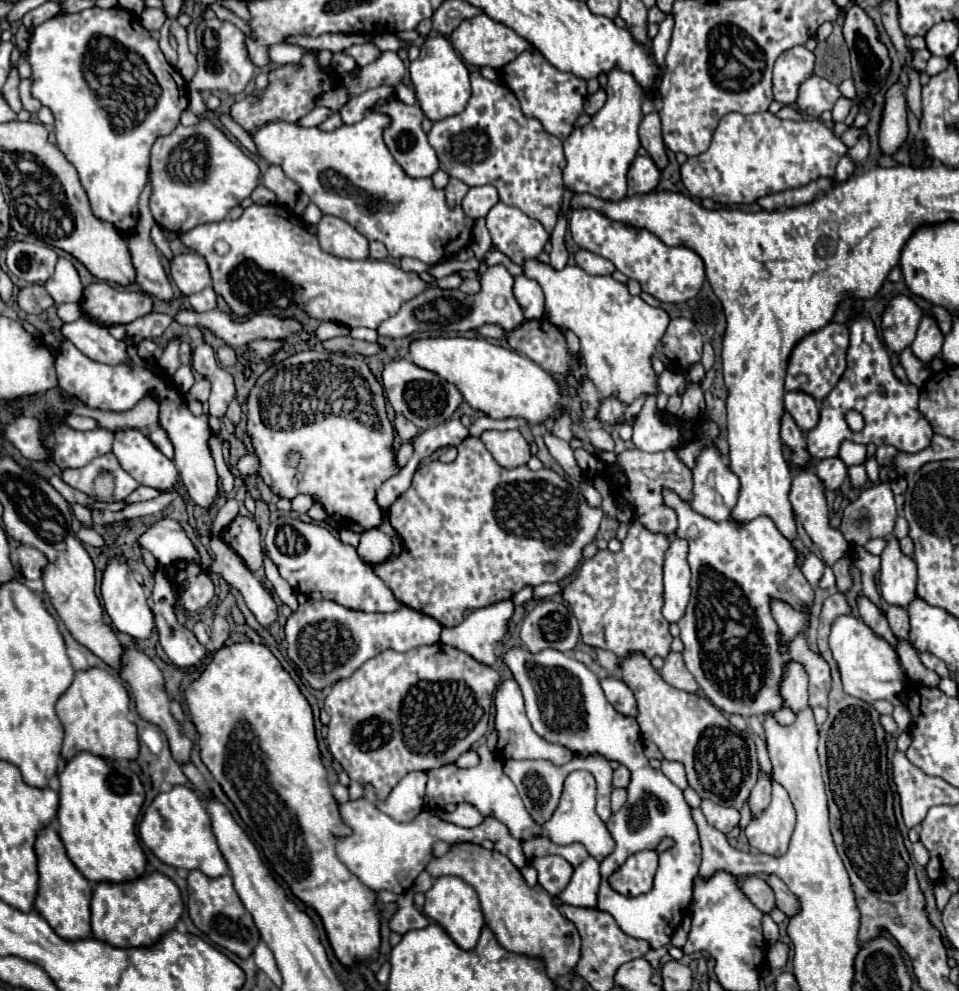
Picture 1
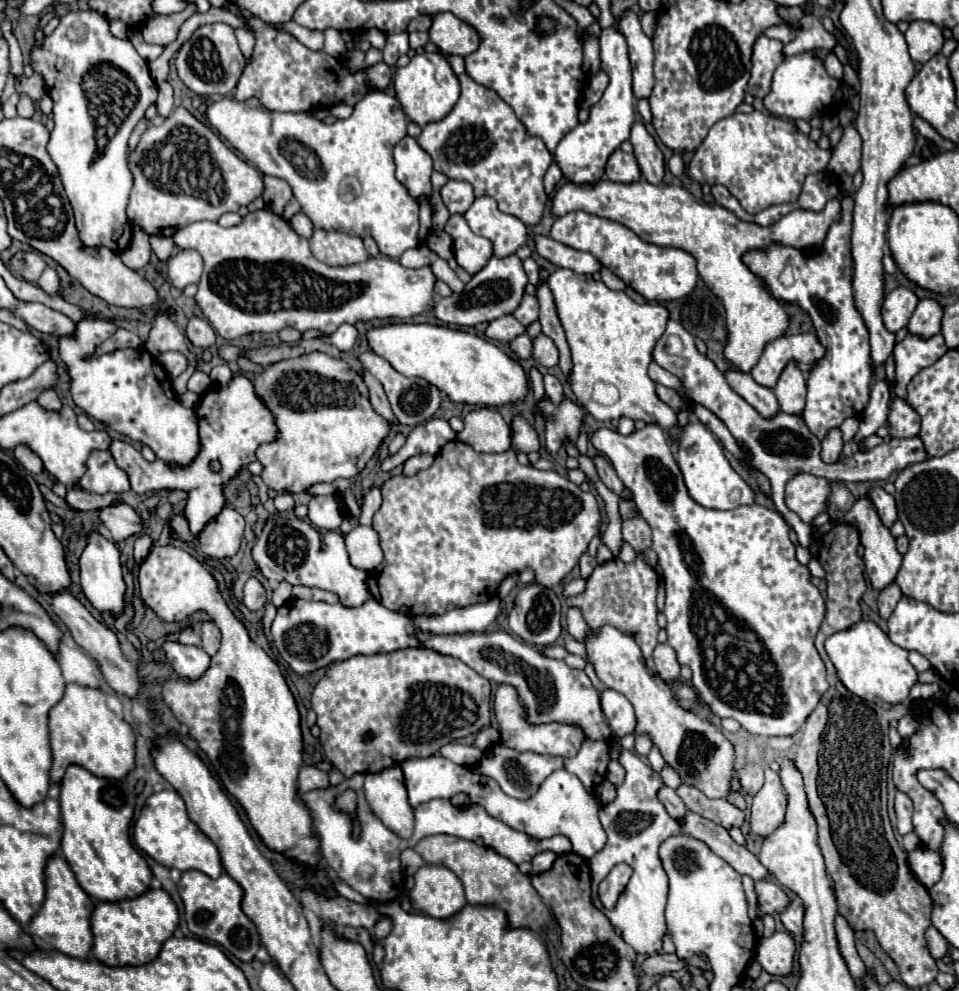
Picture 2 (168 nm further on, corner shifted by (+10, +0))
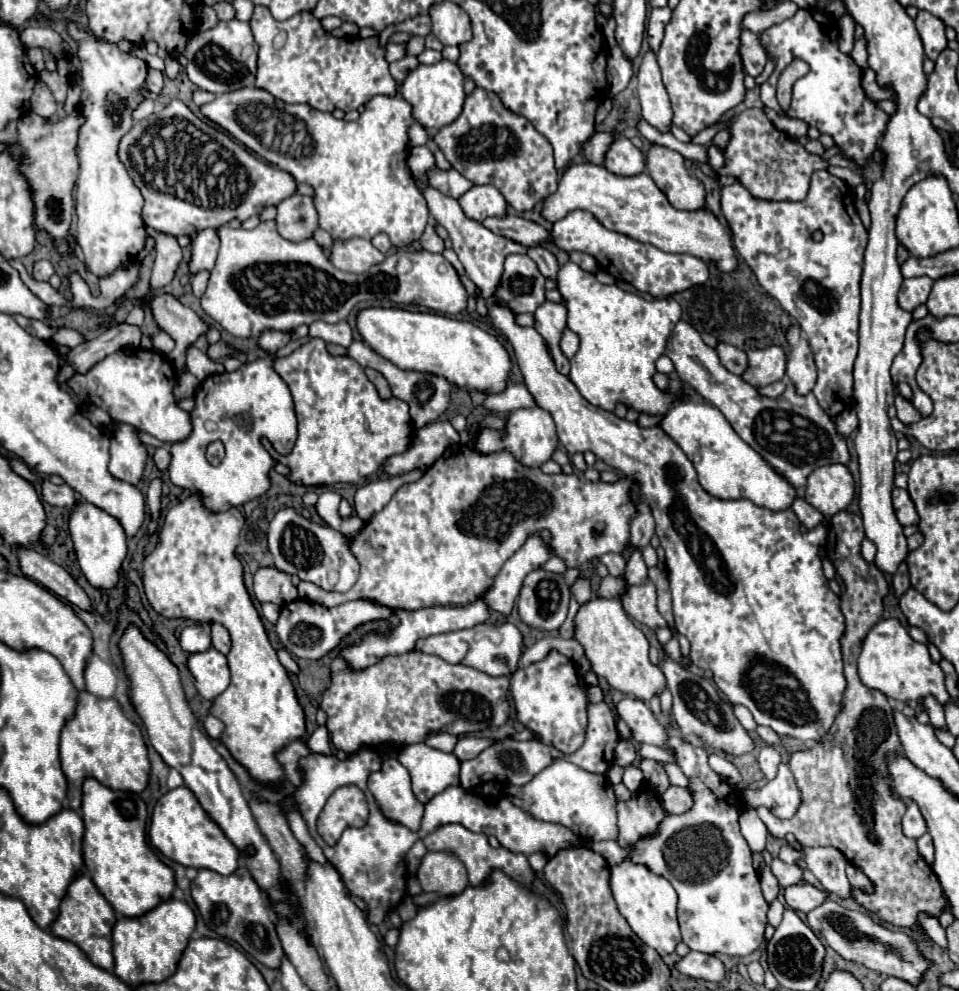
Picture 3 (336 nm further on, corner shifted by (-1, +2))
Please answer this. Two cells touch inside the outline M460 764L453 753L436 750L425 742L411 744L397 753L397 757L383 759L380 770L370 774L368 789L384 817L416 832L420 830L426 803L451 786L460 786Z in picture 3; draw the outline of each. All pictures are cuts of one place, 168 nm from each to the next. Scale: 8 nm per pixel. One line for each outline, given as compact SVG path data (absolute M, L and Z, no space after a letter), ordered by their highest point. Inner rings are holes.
M422 742L406 746L397 753L397 759L408 770L414 796L422 804L451 786L460 786L461 761L453 753Z
M397 757L383 759L380 770L370 774L368 789L384 817L411 832L420 830L425 804L414 796L410 774Z

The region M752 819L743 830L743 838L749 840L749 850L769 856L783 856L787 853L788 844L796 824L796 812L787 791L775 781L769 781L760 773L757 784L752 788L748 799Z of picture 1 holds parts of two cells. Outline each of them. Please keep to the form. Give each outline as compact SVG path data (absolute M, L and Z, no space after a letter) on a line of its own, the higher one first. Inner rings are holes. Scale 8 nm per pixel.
M760 773L757 784L752 788L748 799L748 805L752 817L759 817L764 809L768 808L772 797L772 781L769 781L763 773Z
M772 781L772 797L768 808L764 809L763 813L760 813L759 817L752 817L749 825L743 830L743 838L747 836L749 840L749 850L762 854L768 854L769 856L783 856L787 853L788 844L793 834L796 824L796 812L794 810L793 803L787 791L777 782Z

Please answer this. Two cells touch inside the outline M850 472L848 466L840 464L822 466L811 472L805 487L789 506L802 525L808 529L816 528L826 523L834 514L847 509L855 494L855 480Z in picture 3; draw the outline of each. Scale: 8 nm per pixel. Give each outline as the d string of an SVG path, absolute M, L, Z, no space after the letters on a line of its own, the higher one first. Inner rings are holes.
M840 464L816 468L801 490L804 500L828 521L834 514L847 509L855 494L855 480L848 466Z
M802 493L797 494L789 508L795 512L801 524L808 529L816 528L816 526L827 522L822 512L804 500Z

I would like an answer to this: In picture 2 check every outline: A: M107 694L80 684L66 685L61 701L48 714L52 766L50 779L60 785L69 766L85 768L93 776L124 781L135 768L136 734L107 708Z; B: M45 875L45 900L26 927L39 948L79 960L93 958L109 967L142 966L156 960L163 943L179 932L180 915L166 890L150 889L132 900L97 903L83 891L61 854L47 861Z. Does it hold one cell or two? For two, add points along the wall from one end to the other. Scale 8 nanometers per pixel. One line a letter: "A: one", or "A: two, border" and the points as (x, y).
A: one
B: two, border (97, 903), (89, 916), (93, 937), (91, 946), (93, 957)

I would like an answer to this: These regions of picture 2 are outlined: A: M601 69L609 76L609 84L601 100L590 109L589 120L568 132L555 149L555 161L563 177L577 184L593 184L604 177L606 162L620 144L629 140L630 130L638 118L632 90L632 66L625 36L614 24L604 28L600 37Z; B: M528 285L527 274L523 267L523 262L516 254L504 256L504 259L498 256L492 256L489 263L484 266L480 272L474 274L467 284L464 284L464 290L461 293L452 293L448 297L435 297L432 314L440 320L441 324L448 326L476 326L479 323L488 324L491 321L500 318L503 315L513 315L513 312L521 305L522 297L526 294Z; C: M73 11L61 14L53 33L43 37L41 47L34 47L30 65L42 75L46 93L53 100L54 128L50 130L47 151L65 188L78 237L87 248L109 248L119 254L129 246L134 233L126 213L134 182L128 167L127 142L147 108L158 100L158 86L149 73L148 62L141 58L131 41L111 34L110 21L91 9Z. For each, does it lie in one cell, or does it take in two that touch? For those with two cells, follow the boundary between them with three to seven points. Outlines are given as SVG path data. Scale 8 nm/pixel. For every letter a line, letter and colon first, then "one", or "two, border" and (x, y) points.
A: one
B: one
C: one

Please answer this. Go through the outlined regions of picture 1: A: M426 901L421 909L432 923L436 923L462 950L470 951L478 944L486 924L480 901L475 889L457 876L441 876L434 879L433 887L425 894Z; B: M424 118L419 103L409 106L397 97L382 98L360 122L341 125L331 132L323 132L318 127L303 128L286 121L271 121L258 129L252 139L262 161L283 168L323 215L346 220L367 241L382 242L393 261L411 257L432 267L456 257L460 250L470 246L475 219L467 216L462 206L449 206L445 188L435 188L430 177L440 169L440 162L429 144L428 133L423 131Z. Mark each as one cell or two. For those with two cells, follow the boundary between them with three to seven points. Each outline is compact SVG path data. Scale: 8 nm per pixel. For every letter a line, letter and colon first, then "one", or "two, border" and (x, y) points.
A: one
B: two, border (370, 111), (381, 112), (389, 119), (381, 137), (400, 167), (412, 177), (429, 177)

